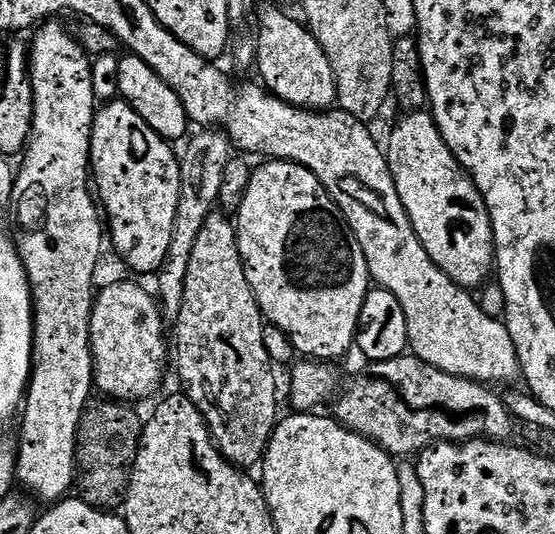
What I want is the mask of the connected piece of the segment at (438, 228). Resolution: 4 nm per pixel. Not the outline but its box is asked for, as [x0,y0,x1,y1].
[385,111,497,288]

